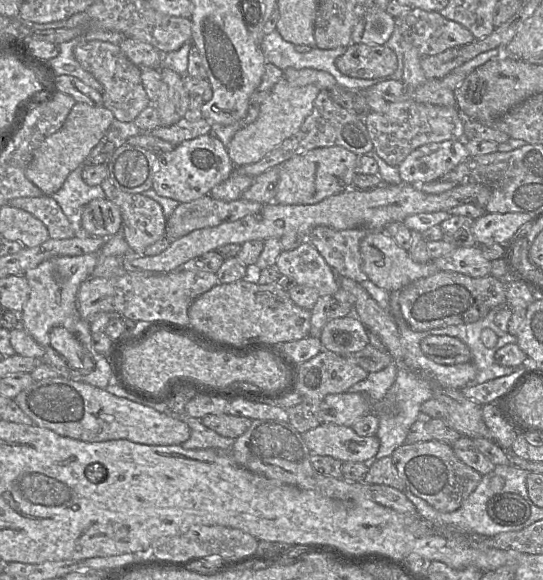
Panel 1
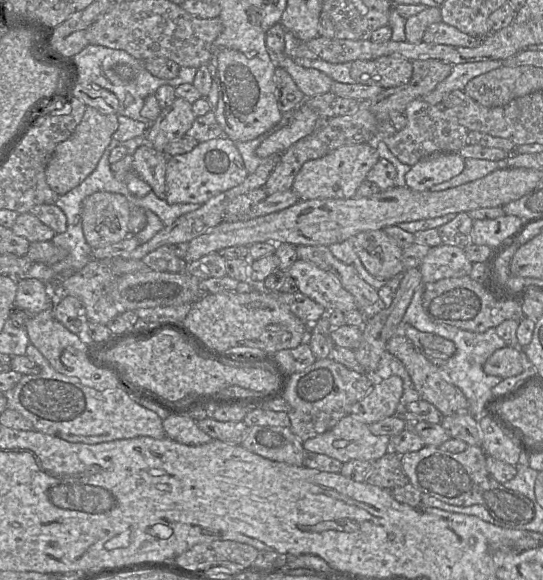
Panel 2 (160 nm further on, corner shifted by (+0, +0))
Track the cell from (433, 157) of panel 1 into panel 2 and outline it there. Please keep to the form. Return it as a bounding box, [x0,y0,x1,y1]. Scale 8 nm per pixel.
[405,153,465,191]

